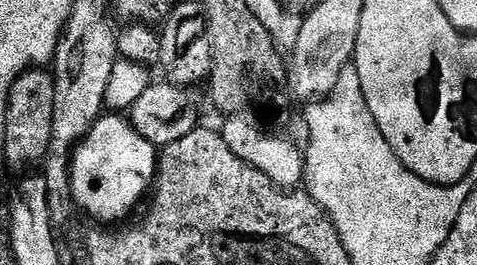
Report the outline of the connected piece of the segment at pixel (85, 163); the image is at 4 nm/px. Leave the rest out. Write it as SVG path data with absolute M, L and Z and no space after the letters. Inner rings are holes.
M117 112L106 113L82 138L69 163L76 209L86 210L101 224L117 224L120 218L128 219L128 214L140 204L141 197L143 202L153 189L158 157L158 147L143 140L128 117Z

